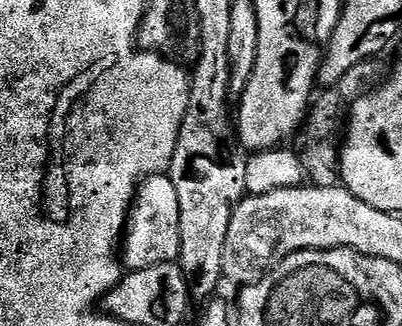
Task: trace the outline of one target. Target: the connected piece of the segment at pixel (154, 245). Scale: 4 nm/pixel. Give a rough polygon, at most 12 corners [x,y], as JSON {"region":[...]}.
{"region":[[151,179],[124,242],[127,269],[175,263],[182,204]]}

